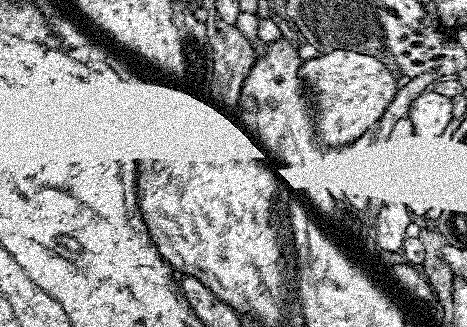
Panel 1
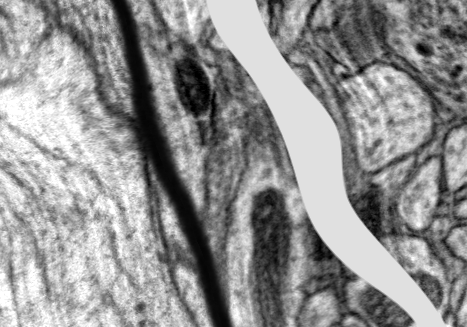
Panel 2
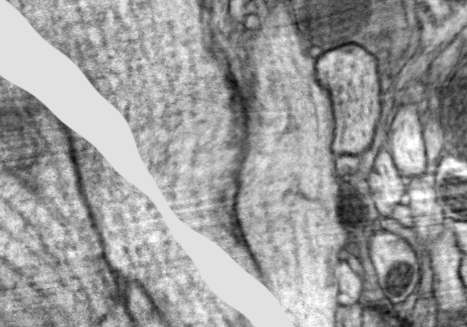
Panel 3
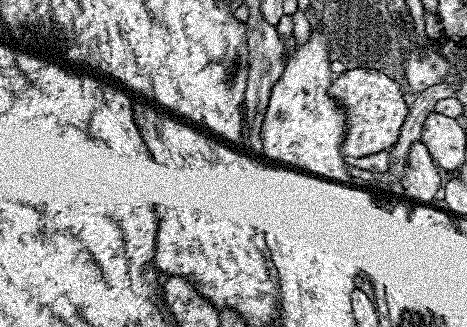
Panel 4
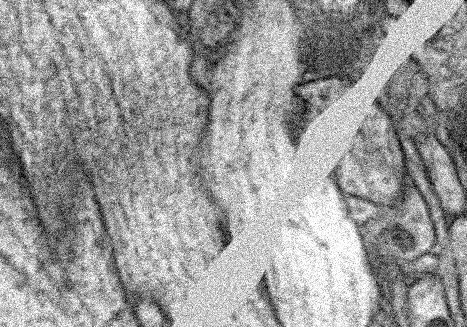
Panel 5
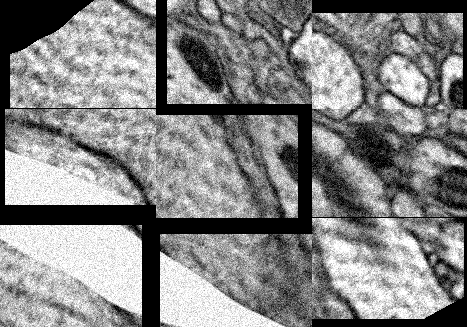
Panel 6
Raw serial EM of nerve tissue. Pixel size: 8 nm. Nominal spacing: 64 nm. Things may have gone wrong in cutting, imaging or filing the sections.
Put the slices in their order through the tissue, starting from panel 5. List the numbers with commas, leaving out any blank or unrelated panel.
5, 3, 4, 1, 6, 2

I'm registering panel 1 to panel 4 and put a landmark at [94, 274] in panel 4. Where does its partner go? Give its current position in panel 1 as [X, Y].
[111, 272]

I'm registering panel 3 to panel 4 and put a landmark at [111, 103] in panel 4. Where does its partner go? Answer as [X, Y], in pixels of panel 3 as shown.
[52, 145]

